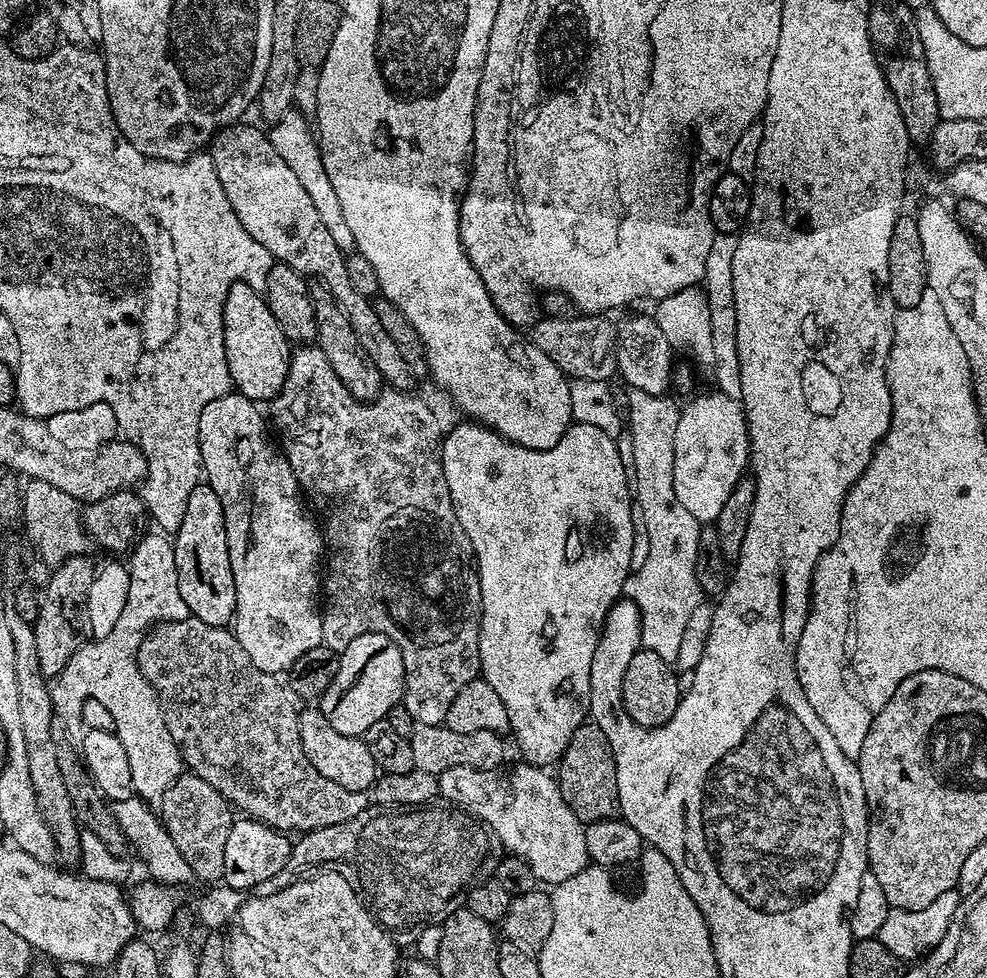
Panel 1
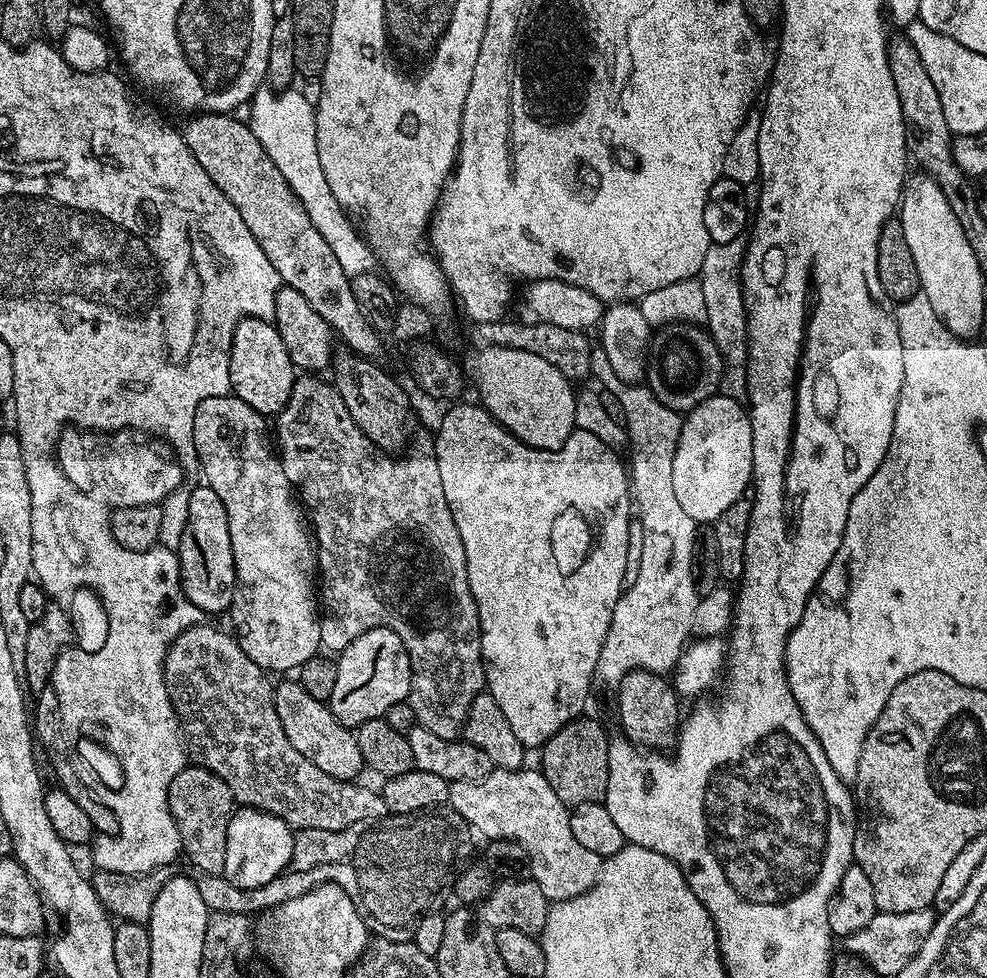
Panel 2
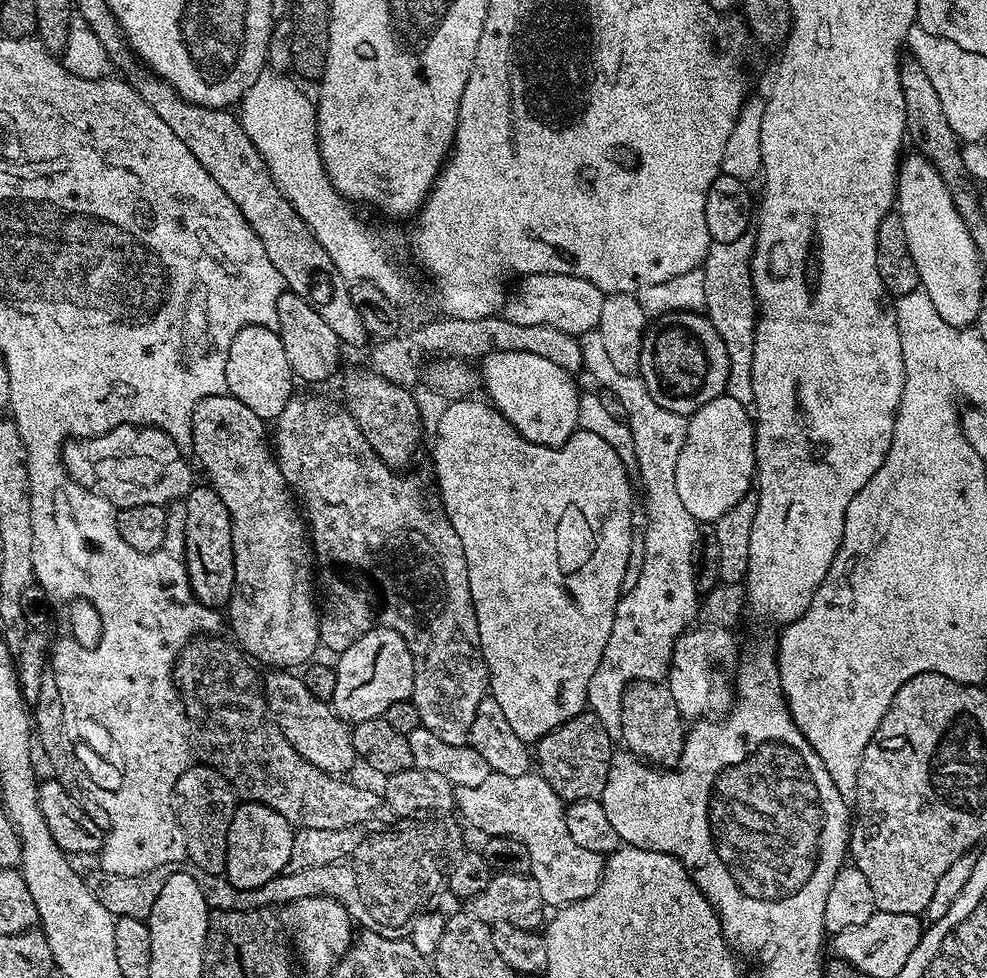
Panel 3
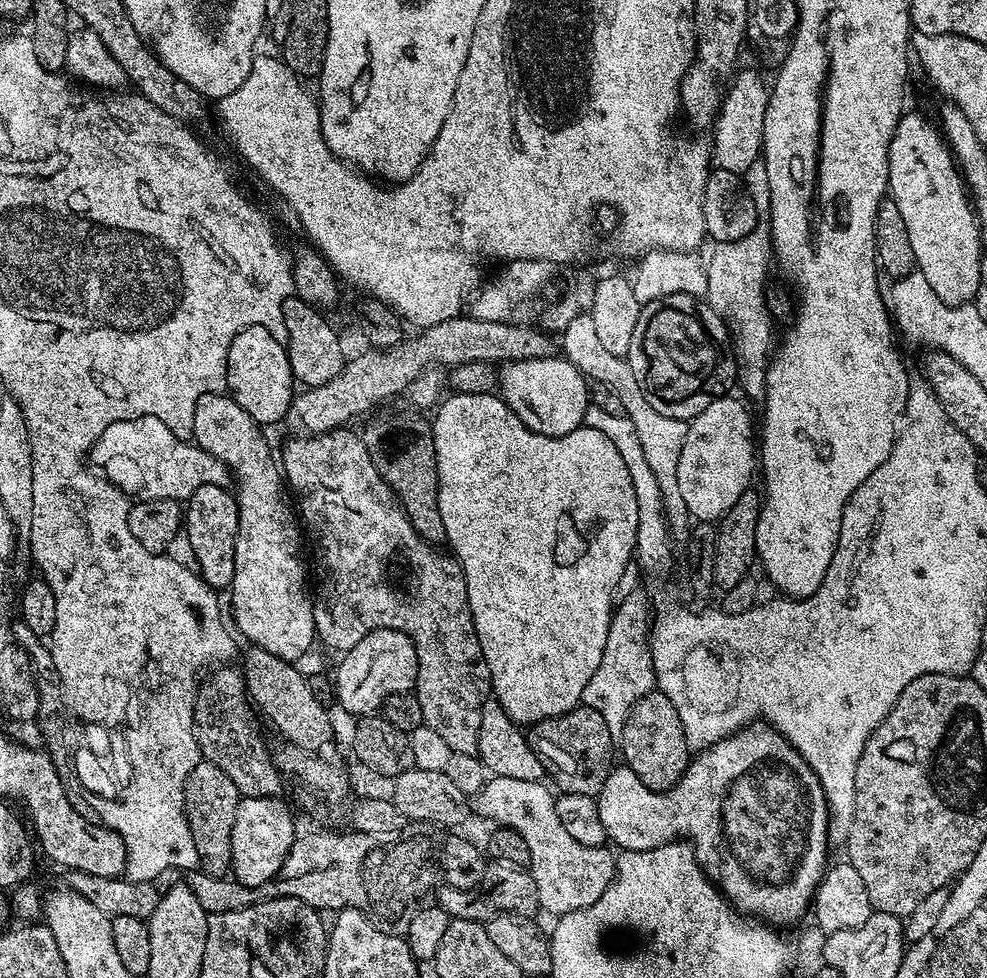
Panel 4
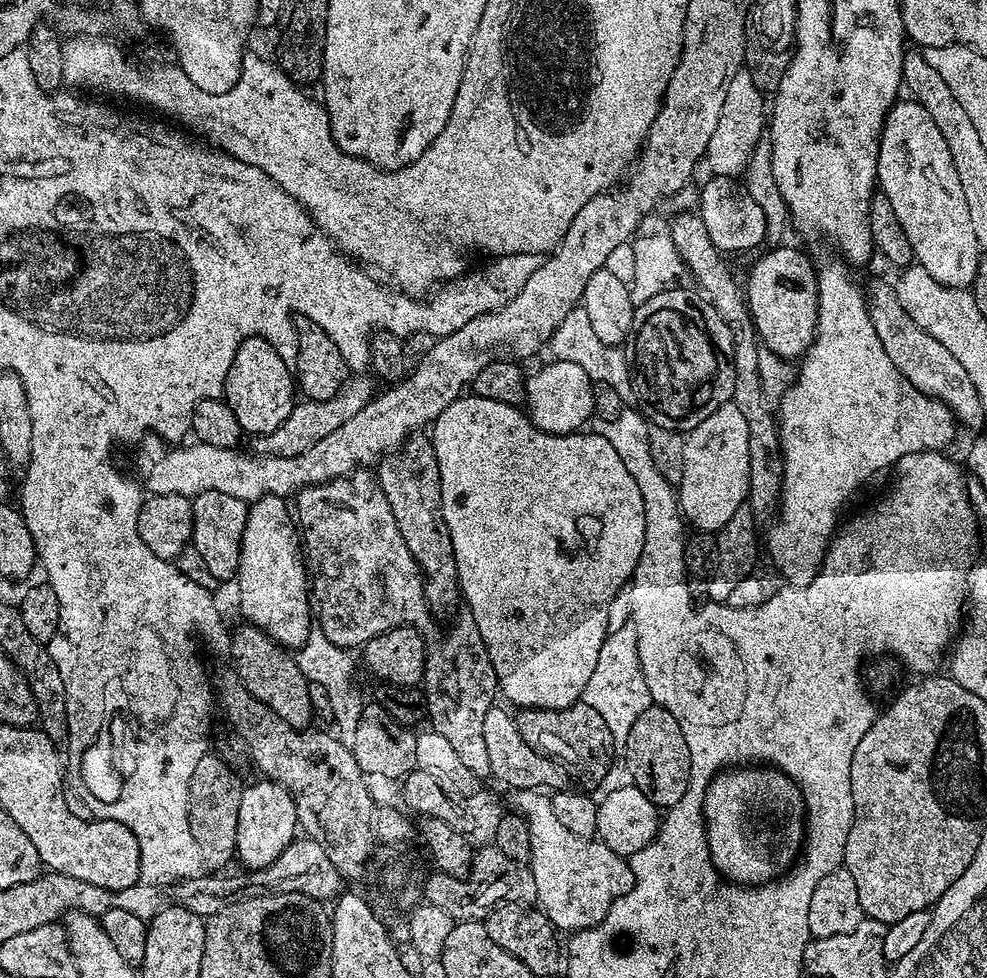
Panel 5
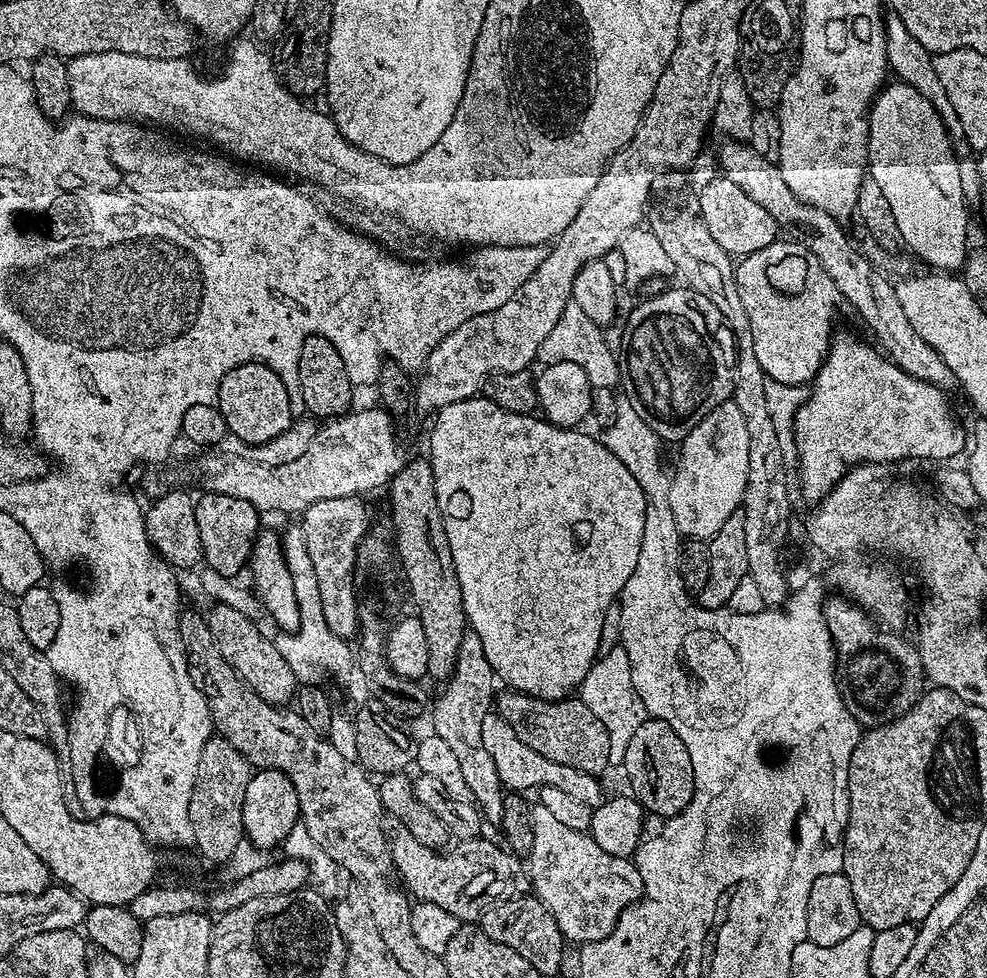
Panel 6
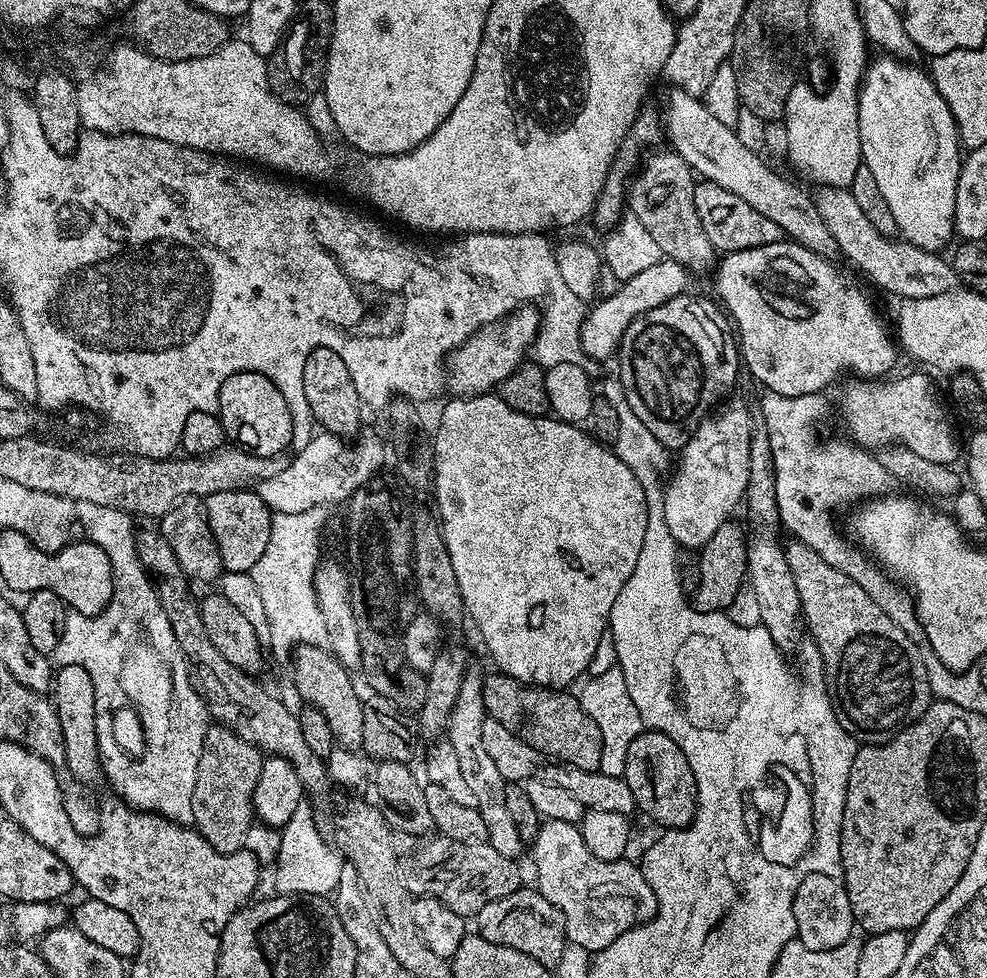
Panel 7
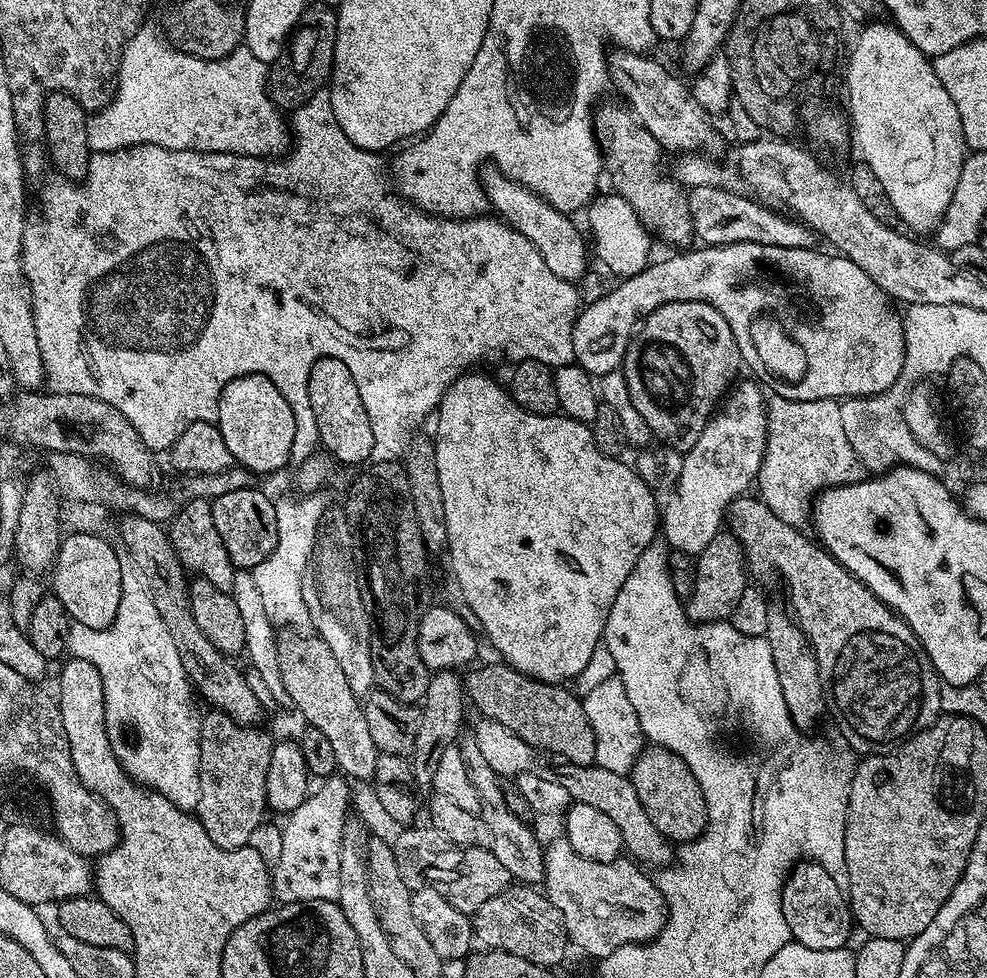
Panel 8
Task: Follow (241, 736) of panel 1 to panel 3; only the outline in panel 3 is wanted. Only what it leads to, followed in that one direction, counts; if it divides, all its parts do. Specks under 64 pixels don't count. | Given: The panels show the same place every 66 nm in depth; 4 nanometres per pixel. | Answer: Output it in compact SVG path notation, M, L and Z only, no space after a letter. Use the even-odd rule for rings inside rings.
M212 634L197 636L184 645L176 657L174 679L178 699L184 704L188 716L190 743L195 759L218 770L232 783L232 788L241 801L270 806L293 829L309 828L334 830L349 822L358 824L390 824L394 817L390 806L379 791L359 788L356 784L343 784L343 779L327 776L318 766L306 762L282 734L282 730L268 711L268 699L264 697L261 677L251 668L249 657L235 643L215 640Z

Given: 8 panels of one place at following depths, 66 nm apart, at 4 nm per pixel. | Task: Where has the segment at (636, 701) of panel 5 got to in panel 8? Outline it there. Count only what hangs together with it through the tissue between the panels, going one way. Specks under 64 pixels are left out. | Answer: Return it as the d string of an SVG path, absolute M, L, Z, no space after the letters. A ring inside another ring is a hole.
M598 647L594 654L590 654L590 662L586 662L586 670L576 676L574 688L577 693L583 694L586 718L590 718L590 726L594 730L596 765L602 770L614 770L614 774L628 776L636 757L646 747L646 737L626 694L626 686L622 686L616 675L616 663L608 648Z

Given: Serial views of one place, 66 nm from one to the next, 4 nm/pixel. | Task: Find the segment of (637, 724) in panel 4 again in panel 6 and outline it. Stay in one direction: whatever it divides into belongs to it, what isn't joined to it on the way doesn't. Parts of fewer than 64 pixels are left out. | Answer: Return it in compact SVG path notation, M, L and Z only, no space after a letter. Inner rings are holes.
M645 718L642 726L638 726L637 732L630 737L630 746L626 746L626 758L622 765L622 771L628 775L628 784L631 795L644 808L645 813L652 812L659 818L677 816L690 802L694 794L694 766L690 762L690 753L686 751L686 746L682 738L669 724L655 718Z

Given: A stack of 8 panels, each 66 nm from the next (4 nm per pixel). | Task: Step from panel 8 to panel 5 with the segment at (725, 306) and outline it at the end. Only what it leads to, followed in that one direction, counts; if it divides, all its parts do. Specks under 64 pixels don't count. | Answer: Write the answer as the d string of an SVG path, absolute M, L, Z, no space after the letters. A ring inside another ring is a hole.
M777 246L756 260L748 272L746 303L759 343L785 361L803 357L816 336L817 269L796 248Z

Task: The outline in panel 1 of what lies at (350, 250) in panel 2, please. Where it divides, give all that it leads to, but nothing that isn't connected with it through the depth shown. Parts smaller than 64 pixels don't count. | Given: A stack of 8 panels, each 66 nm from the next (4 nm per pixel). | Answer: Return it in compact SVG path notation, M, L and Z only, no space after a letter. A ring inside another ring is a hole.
M299 110L288 112L271 125L268 137L274 150L278 150L278 155L286 161L286 166L290 166L290 170L294 170L298 182L302 182L306 194L310 194L310 199L314 201L314 207L318 209L318 218L322 218L326 230L330 230L330 238L334 238L334 242L338 242L338 246L342 250L351 249L353 242L350 226L346 226L346 218L342 218L340 213L338 198L330 186L330 174L326 174L326 166L320 157L320 145L314 135L314 128L309 117Z

